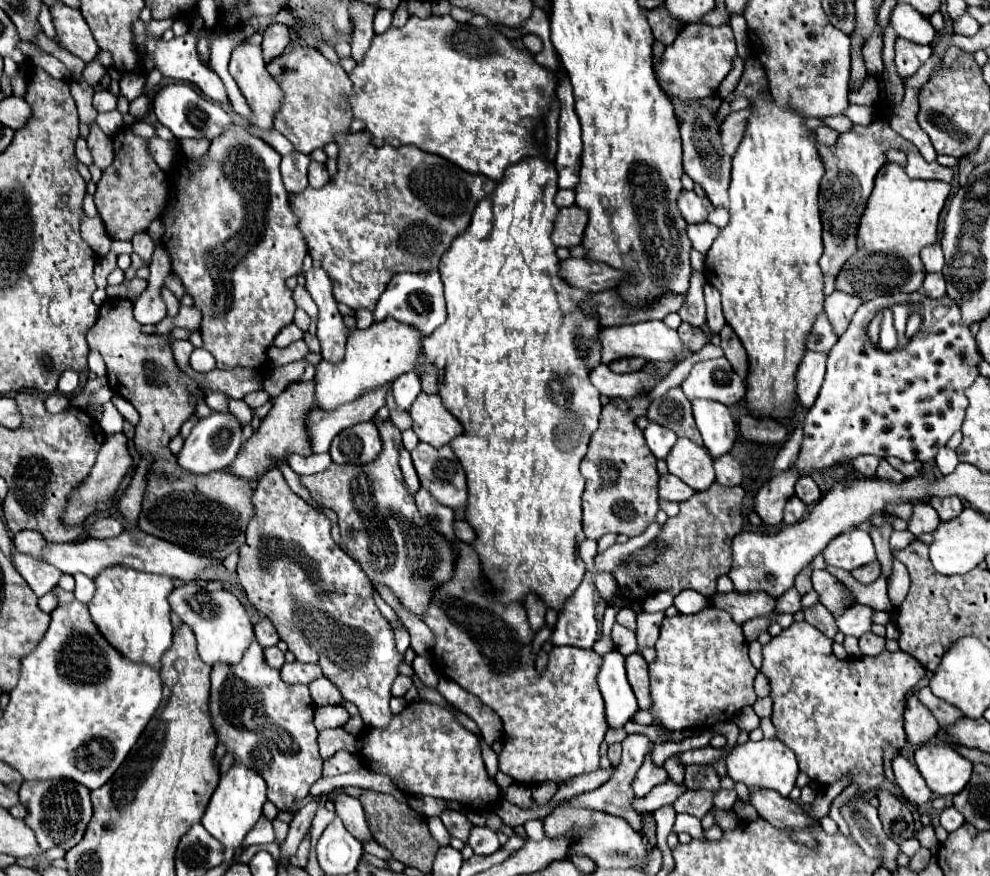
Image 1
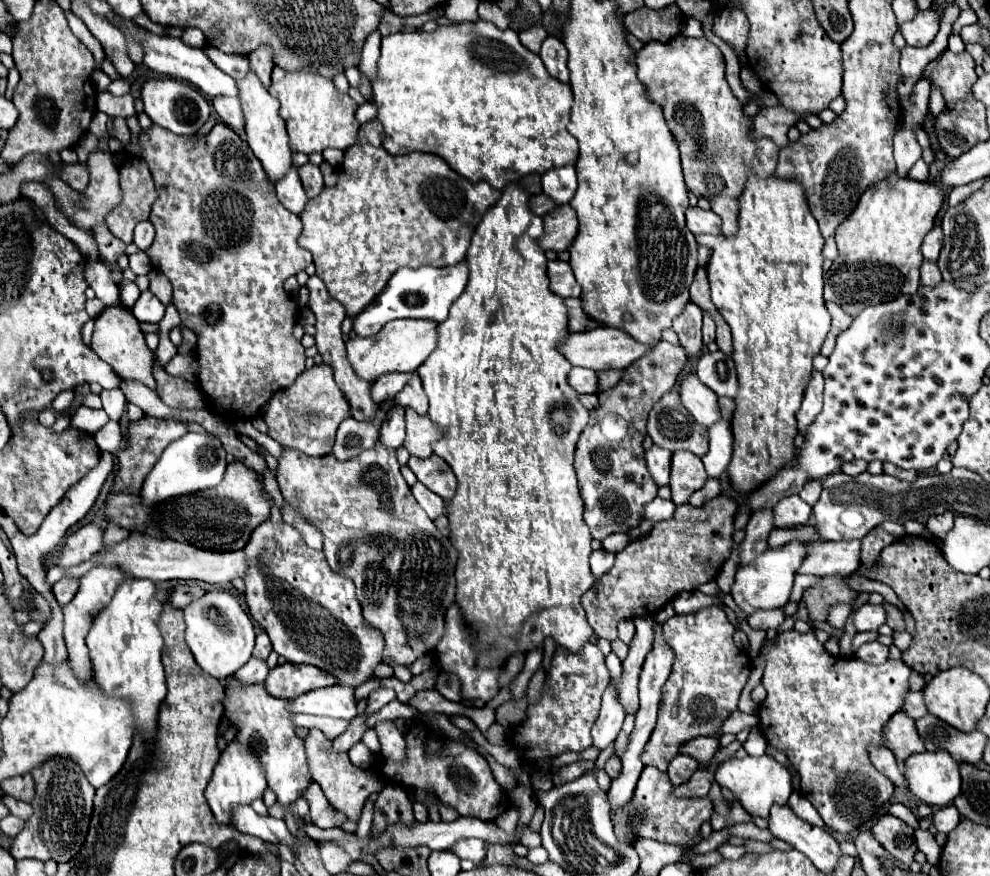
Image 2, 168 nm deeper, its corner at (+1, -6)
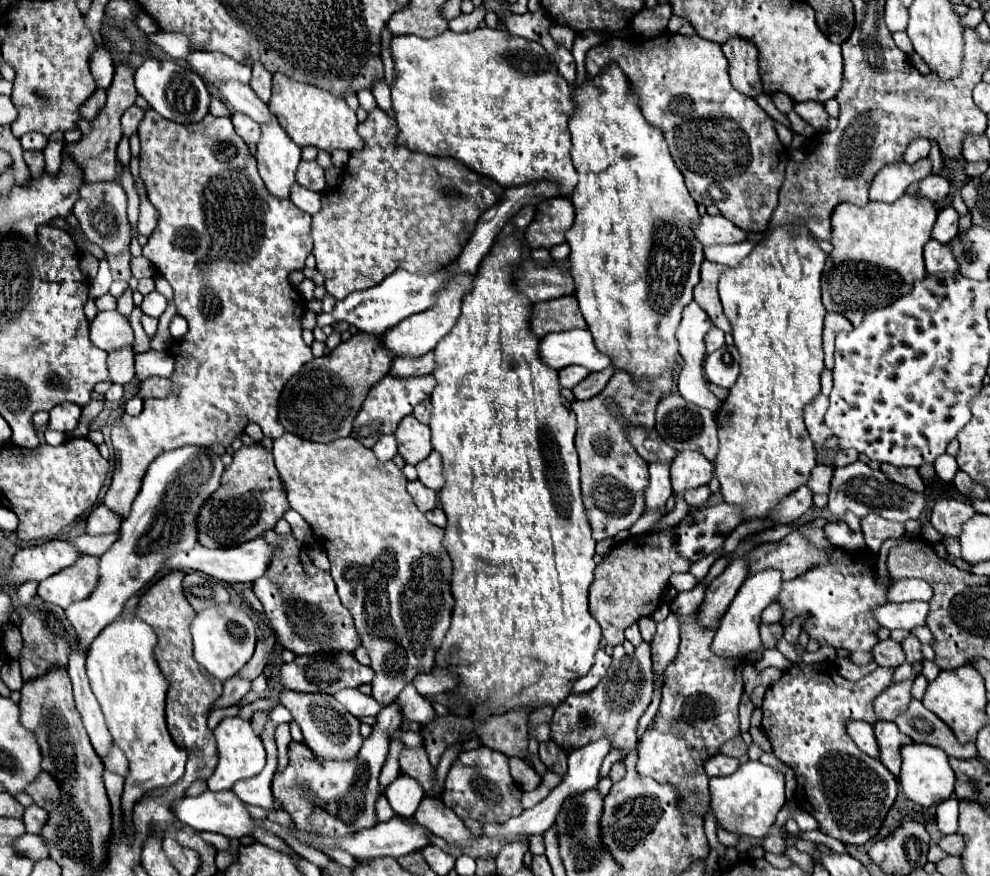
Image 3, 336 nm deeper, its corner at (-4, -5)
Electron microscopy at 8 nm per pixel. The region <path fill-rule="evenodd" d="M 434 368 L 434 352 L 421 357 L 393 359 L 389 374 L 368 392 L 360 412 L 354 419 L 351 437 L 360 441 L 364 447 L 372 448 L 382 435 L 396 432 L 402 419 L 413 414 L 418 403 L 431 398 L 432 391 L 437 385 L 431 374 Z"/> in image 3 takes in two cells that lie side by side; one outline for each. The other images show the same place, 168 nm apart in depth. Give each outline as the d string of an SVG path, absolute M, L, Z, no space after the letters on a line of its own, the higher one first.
M434 352L413 358L395 358L392 360L389 375L396 379L418 378L430 375L435 368Z
M389 374L368 392L366 400L362 404L360 412L356 415L351 431L351 437L357 439L364 447L374 447L376 441L389 433L396 432L396 428L406 415L413 414L415 407L424 399L431 398L432 391L436 387L432 374L418 378L396 379Z

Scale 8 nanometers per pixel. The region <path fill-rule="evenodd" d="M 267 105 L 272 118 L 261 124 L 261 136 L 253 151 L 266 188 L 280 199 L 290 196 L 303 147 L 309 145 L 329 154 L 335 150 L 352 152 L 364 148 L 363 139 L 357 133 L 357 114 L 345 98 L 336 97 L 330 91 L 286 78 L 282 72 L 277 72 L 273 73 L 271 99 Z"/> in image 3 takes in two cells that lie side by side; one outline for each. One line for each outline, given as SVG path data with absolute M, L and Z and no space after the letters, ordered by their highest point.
M277 72L273 73L271 99L267 105L272 116L278 118L286 134L298 147L309 145L329 154L335 150L352 152L364 148L363 139L357 133L357 114L345 98L336 97L330 91L286 78L282 72Z
M272 116L269 122L261 124L261 136L253 151L268 191L280 199L289 198L302 148L290 139L277 117Z

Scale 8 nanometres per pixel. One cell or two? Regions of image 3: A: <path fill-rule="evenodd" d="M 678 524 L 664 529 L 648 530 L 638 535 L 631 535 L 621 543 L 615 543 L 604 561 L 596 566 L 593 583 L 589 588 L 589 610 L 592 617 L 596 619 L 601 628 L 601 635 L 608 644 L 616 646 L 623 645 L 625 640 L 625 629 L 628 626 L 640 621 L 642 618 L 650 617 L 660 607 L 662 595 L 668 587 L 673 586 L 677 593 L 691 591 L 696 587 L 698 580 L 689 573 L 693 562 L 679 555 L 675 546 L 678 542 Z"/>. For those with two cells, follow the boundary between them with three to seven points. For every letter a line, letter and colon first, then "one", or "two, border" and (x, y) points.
A: two, border (688, 573), (675, 572), (669, 578), (671, 585)

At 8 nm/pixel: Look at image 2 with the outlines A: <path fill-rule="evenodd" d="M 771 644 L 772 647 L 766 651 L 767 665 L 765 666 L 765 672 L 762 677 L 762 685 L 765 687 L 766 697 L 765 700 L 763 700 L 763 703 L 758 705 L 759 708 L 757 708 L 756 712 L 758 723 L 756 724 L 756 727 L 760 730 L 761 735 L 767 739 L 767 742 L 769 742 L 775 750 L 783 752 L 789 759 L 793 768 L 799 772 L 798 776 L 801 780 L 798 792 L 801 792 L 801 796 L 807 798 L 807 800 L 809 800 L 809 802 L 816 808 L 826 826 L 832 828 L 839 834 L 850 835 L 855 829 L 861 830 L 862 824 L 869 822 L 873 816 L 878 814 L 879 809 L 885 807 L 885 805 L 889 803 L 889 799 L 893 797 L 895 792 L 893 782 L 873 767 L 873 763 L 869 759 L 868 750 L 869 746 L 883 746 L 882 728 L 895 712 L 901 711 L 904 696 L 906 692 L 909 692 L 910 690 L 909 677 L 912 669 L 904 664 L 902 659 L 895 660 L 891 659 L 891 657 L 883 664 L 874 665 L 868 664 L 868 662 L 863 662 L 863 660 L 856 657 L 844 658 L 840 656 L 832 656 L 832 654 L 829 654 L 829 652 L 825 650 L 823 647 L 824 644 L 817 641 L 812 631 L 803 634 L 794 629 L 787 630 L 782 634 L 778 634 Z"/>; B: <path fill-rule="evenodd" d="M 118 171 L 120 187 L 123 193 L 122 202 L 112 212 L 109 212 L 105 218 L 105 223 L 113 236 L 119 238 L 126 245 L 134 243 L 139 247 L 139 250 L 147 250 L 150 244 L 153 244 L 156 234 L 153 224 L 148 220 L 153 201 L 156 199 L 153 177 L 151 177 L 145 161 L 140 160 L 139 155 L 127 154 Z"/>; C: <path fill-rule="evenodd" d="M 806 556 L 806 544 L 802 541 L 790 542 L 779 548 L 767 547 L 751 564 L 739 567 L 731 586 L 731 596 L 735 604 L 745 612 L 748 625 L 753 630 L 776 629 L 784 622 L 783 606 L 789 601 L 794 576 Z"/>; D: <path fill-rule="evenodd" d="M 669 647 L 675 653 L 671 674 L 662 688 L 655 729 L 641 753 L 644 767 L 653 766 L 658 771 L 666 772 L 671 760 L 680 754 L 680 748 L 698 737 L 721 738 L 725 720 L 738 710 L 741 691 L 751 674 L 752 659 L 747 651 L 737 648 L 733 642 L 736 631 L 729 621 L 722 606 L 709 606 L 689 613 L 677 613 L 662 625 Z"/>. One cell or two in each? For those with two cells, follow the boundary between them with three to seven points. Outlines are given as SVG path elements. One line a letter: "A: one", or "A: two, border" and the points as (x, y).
A: one
B: two, border (147, 219), (139, 221), (134, 226), (133, 242)
C: two, border (781, 609), (760, 608), (753, 611), (747, 617)
D: one

